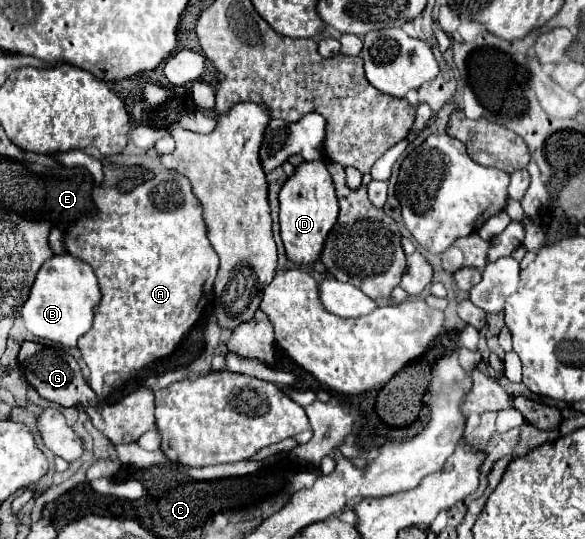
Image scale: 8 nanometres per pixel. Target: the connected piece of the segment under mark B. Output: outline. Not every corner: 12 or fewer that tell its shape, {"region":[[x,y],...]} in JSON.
{"region":[[64,253],[38,271],[26,329],[76,347],[102,293],[88,263]]}

